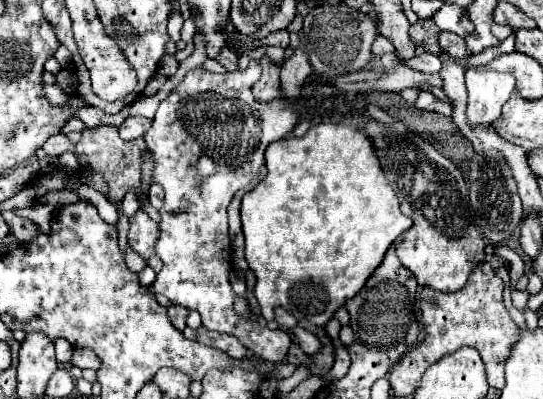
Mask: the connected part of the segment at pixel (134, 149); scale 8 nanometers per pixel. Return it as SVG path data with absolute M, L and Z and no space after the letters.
M100 125L94 129L84 129L82 139L76 145L76 151L88 157L88 163L92 165L94 171L100 171L108 183L108 197L112 203L120 201L130 189L136 193L140 191L140 163L142 163L142 151L146 143L144 139L132 139L132 141L122 141L118 137L118 127L112 125Z

